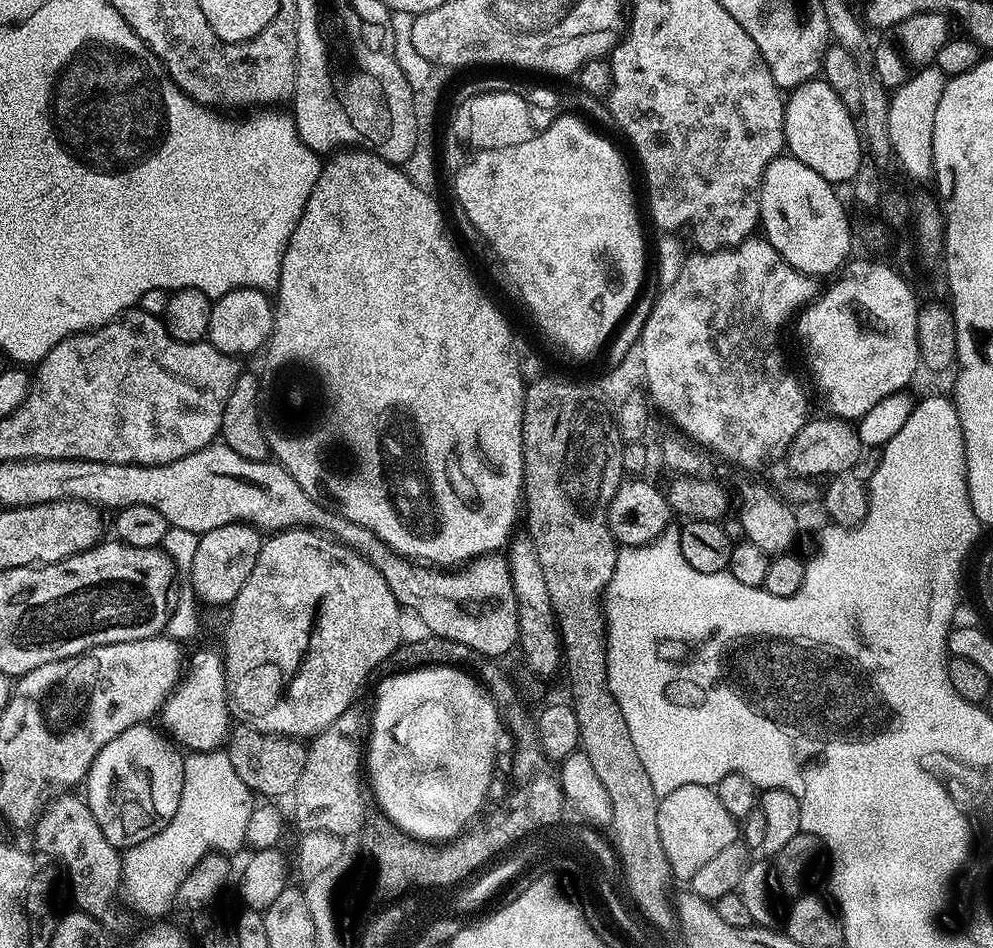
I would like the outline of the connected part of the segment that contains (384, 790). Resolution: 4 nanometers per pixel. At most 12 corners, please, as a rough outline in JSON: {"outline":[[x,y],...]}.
{"outline":[[460,666],[383,677],[366,780],[417,841],[492,784],[500,710]]}

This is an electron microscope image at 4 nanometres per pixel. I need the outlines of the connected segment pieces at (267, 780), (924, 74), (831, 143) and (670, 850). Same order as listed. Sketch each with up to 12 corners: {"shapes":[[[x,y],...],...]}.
{"shapes":[[[237,723],[226,751],[260,798],[286,797],[306,766],[303,739]],[[935,66],[891,93],[889,138],[898,168],[929,179],[934,114],[946,83]],[[823,78],[793,89],[784,142],[833,186],[860,169],[857,121]],[[715,787],[660,797],[658,838],[673,877],[691,882],[737,843]]]}

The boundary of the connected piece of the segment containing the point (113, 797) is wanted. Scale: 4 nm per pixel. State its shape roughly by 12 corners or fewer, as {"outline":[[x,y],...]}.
{"outline":[[135,724],[98,750],[86,803],[121,850],[174,818],[184,756]]}

